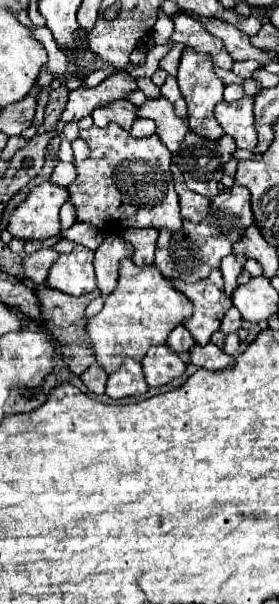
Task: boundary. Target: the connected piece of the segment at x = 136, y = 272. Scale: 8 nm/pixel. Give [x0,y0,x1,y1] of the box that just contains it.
[87,258,193,374]

